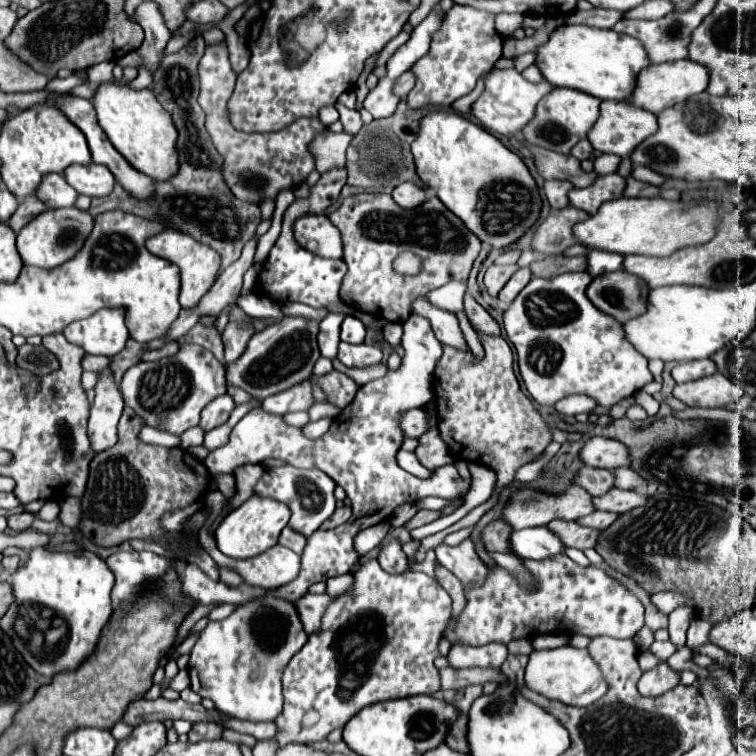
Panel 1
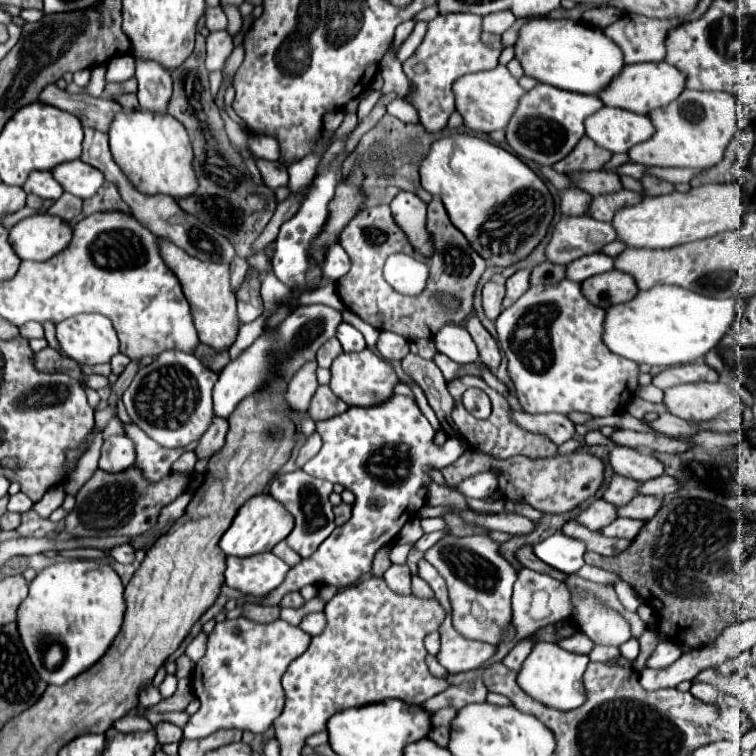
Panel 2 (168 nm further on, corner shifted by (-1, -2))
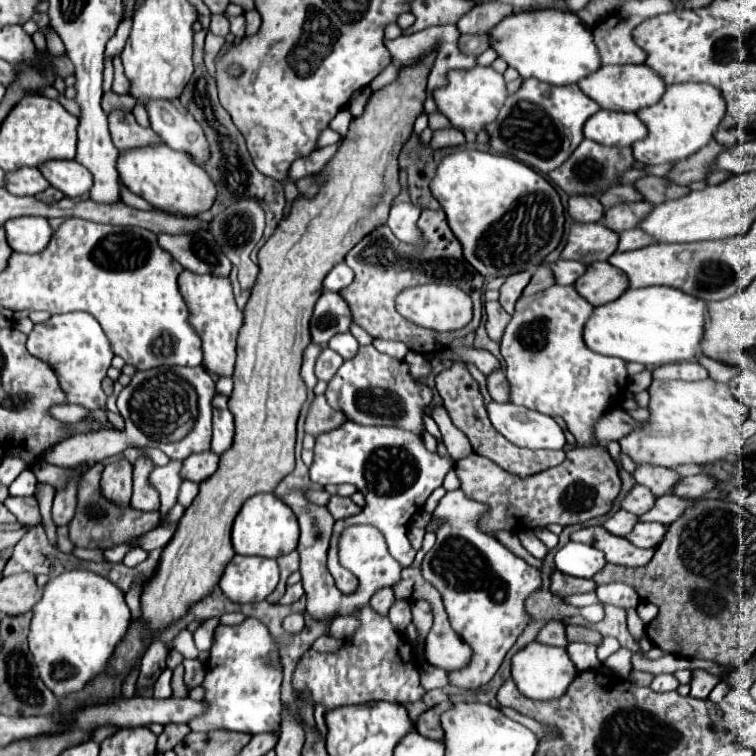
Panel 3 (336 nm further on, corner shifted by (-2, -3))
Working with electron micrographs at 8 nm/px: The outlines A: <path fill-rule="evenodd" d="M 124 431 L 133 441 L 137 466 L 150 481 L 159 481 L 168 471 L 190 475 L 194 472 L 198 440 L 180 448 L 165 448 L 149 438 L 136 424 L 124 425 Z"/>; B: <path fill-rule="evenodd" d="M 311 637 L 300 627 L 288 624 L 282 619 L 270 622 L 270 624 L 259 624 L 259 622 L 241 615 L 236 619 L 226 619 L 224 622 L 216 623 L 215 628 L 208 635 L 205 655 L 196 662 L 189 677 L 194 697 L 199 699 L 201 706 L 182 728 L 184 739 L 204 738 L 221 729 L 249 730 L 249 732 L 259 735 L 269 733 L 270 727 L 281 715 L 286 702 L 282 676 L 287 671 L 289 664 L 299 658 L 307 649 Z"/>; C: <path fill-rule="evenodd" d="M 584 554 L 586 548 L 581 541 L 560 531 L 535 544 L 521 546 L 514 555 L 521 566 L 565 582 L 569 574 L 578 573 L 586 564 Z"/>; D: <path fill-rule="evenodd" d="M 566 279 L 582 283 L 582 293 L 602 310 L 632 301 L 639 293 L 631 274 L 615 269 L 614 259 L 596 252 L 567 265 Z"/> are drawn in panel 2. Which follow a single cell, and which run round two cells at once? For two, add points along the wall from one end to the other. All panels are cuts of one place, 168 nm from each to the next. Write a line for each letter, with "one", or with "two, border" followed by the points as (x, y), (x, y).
A: two, border (194, 451), (186, 450), (172, 464), (172, 470)
B: one
C: two, border (532, 545), (532, 551), (540, 559), (567, 575)
D: two, border (614, 269), (596, 273), (582, 283)

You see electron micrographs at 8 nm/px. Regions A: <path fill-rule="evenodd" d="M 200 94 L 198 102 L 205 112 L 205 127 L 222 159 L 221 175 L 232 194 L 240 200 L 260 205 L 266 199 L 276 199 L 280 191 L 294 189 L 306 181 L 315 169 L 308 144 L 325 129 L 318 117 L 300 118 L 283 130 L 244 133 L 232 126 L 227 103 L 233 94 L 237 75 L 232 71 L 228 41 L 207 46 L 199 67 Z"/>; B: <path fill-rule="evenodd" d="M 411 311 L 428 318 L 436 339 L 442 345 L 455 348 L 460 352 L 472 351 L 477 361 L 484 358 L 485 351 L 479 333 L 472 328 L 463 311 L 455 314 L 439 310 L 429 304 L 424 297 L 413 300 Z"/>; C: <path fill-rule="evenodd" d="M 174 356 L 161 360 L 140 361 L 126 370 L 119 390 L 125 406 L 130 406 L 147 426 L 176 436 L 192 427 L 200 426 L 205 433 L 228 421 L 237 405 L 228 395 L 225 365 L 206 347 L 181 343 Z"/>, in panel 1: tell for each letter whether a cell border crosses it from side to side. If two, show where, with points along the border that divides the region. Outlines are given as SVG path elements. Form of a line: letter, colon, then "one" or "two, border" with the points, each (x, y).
A: one
B: two, border (456, 314), (459, 328), (470, 350)
C: two, border (226, 393), (217, 395), (200, 412), (198, 425)

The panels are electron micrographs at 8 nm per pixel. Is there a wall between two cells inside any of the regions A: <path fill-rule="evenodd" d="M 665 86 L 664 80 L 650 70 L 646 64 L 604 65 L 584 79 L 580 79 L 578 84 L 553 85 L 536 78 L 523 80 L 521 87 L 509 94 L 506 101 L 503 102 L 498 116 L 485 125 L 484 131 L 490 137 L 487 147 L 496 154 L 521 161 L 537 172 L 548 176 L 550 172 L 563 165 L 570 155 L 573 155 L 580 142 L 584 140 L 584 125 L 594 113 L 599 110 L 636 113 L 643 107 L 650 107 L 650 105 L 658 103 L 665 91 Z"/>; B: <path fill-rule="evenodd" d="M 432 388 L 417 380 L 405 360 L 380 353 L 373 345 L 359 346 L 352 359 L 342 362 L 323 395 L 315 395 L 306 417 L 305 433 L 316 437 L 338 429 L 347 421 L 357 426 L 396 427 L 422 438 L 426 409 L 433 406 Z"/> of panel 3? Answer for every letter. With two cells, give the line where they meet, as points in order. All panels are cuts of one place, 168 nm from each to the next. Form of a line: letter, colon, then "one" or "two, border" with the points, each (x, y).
A: two, border (578, 84), (577, 86), (600, 109)
B: two, border (325, 394), (326, 401), (347, 420)

